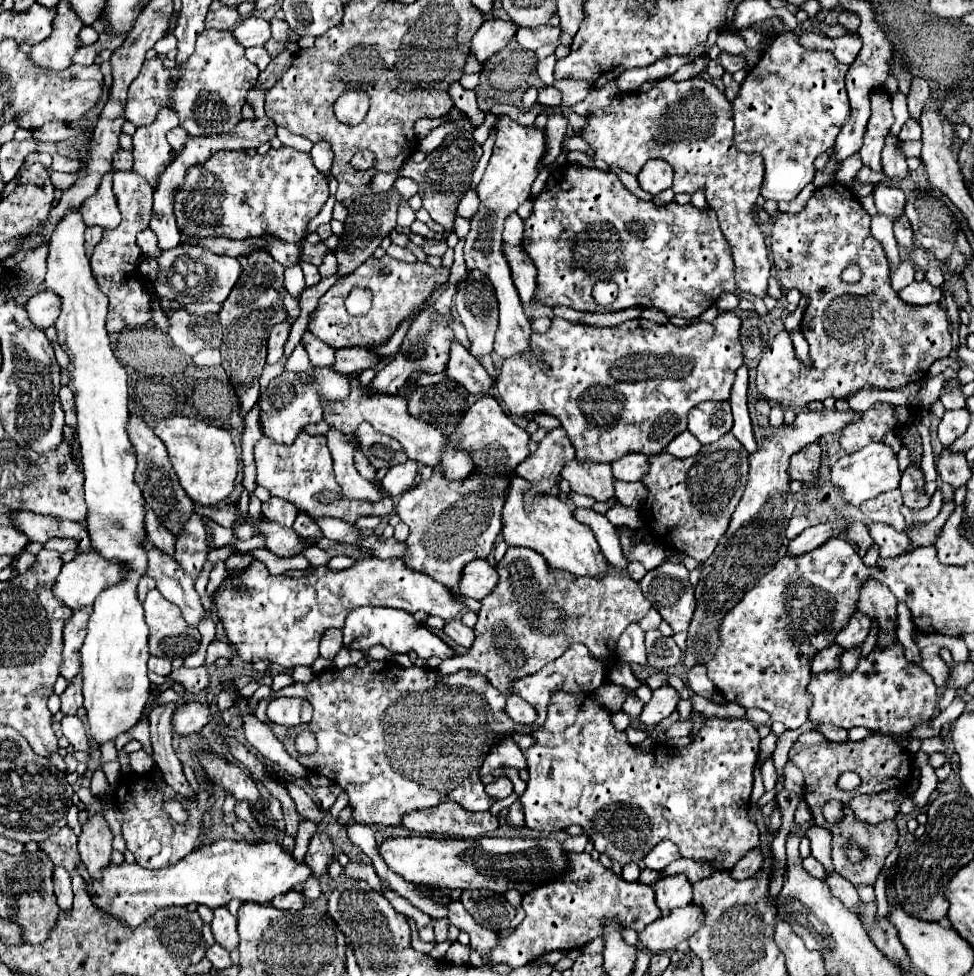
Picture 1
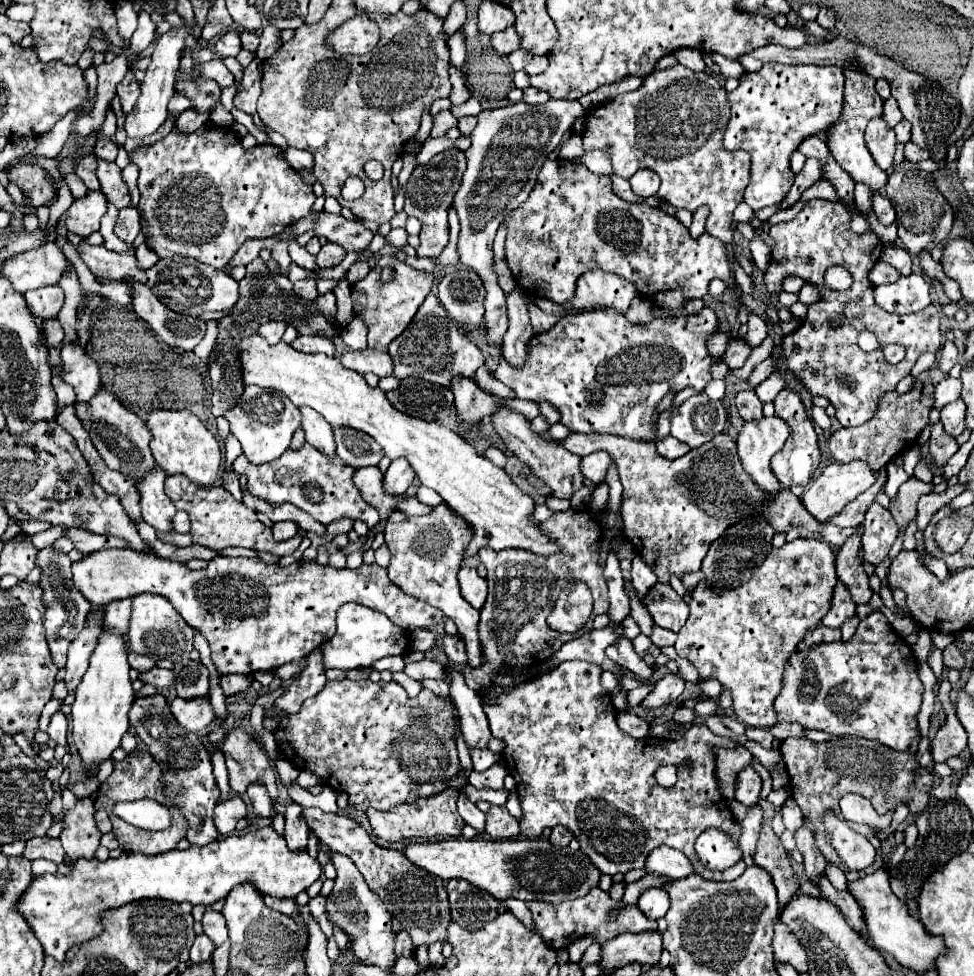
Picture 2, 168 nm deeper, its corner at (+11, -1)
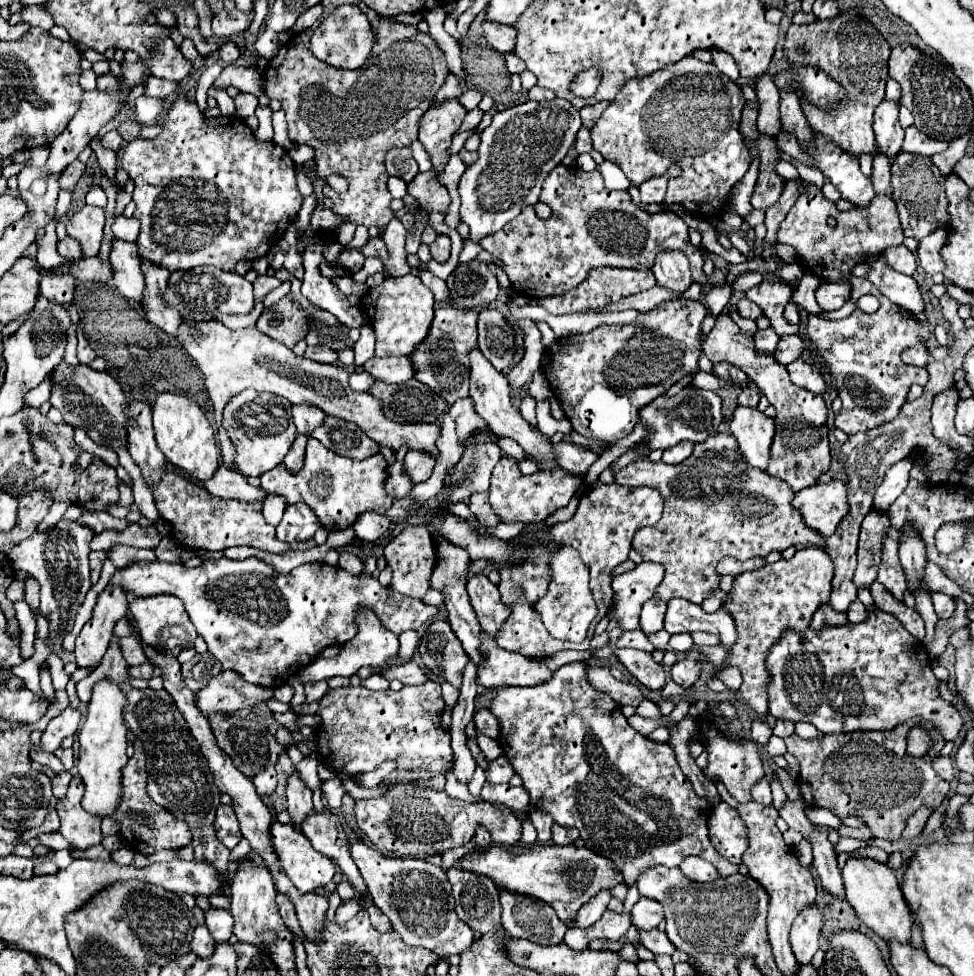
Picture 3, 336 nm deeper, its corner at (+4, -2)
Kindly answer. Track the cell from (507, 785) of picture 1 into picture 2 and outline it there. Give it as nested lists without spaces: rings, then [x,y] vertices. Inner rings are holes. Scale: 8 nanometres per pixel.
[[[496,762],[494,766],[490,766],[488,770],[484,772],[472,772],[468,776],[468,782],[474,786],[474,788],[492,788],[492,790],[502,790],[504,788],[504,776],[506,776],[506,768],[504,764]]]

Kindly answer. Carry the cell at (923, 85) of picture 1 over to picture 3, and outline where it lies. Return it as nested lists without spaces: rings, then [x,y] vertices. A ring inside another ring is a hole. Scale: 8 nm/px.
[[[909,127],[905,129],[905,141],[903,141],[903,151],[915,151],[915,153],[923,153],[923,155],[935,155],[935,153],[943,153],[949,147],[949,143],[945,141],[933,141],[929,135],[921,133],[917,127]]]

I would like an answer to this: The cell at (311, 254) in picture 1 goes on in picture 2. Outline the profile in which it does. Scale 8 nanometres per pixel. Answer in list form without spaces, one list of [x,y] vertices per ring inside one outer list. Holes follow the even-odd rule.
[[[326,242],[320,252],[316,254],[316,262],[320,268],[328,268],[328,266],[336,266],[340,264],[340,260],[346,256],[346,250],[334,242]]]

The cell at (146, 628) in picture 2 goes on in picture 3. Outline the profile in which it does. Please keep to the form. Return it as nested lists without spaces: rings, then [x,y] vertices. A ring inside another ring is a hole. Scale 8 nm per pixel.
[[[155,595],[155,597],[137,597],[131,605],[129,611],[135,619],[135,625],[139,629],[141,639],[155,647],[161,653],[171,653],[171,655],[179,655],[183,649],[193,647],[195,639],[197,639],[197,631],[189,621],[189,615],[183,607],[183,601],[177,599],[175,595]]]

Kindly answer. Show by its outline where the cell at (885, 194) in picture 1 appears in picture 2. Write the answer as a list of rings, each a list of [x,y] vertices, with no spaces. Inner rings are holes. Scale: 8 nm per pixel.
[[[848,66],[842,70],[846,76],[846,90],[844,90],[844,110],[842,116],[836,120],[834,126],[830,126],[826,130],[826,140],[828,140],[828,148],[834,156],[834,160],[856,180],[862,182],[866,186],[870,186],[870,192],[880,192],[886,182],[888,182],[888,174],[884,170],[880,170],[876,166],[876,162],[872,160],[866,144],[864,144],[864,128],[868,126],[868,122],[876,116],[882,116],[882,98],[878,96],[876,88],[874,88],[874,78],[868,76],[866,72],[862,72],[860,68]]]

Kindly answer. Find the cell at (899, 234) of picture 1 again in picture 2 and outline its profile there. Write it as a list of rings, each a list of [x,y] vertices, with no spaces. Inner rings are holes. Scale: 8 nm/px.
[[[880,192],[872,194],[872,204],[874,204],[874,214],[876,214],[876,218],[878,218],[880,224],[890,226],[890,224],[896,222],[894,206],[892,206],[892,202],[884,194],[880,194]]]

